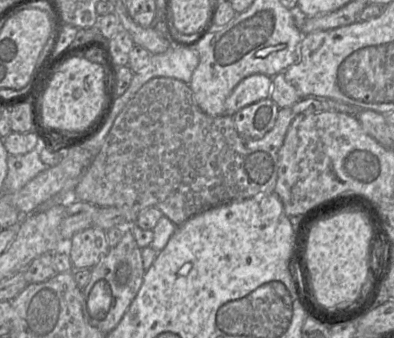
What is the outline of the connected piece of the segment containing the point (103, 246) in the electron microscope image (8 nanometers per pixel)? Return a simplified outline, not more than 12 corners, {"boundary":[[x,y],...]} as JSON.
{"boundary":[[106,231],[73,235],[74,270],[92,269],[108,251]]}

